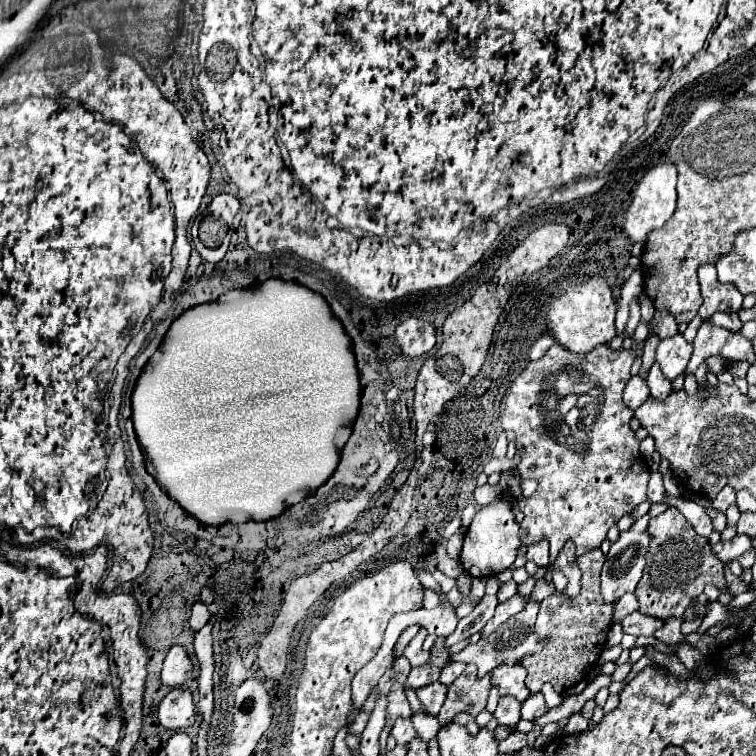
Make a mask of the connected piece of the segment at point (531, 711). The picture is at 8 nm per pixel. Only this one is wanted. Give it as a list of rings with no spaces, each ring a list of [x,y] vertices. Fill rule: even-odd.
[[[530,695],[524,703],[522,703],[522,719],[534,721],[538,717],[542,717],[542,695]]]

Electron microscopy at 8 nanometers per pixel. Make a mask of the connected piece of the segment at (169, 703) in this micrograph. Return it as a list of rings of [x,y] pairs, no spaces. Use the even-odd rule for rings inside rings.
[[[172,689],[158,707],[158,719],[166,729],[186,729],[196,721],[196,705],[190,689]]]

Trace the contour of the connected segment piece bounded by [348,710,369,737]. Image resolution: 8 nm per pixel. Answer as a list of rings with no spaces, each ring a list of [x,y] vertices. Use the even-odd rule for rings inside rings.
[[[361,710],[360,713],[357,715],[356,719],[354,720],[354,723],[350,726],[348,733],[354,733],[355,735],[358,735],[358,737],[360,737],[362,731],[367,725],[368,720],[369,714]]]

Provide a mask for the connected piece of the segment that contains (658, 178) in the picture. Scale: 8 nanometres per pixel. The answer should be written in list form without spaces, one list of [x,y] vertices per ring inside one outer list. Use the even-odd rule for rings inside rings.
[[[662,163],[652,167],[640,181],[638,187],[634,191],[630,209],[626,213],[626,235],[632,239],[632,243],[638,241],[646,241],[646,235],[654,229],[660,229],[672,215],[676,209],[676,167],[674,163]]]

